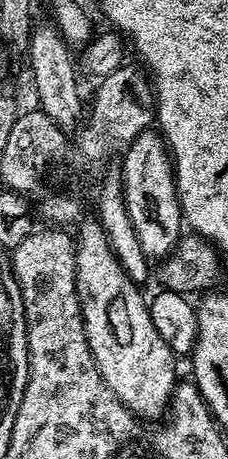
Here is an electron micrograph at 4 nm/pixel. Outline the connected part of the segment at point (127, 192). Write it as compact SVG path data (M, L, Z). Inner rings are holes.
M143 131L124 150L119 166L121 190L127 203L127 215L131 215L131 227L139 235L139 243L146 257L164 259L174 252L183 236L181 204L177 198L177 183L173 179L173 158L165 148L157 131Z

